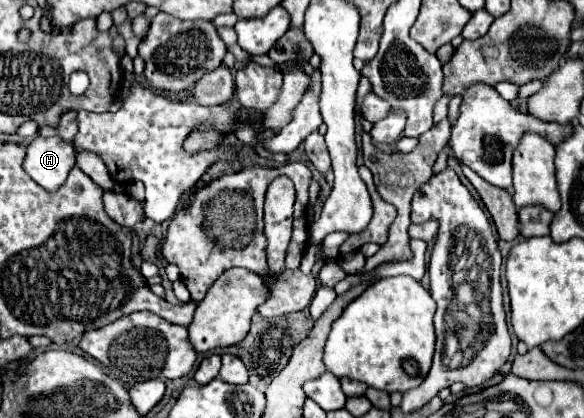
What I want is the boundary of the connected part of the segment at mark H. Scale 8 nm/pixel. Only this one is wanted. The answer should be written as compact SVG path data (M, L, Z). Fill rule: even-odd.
M36 136L26 148L24 170L28 176L46 190L58 190L64 184L68 172L76 164L76 154L72 144L64 142L60 136Z

